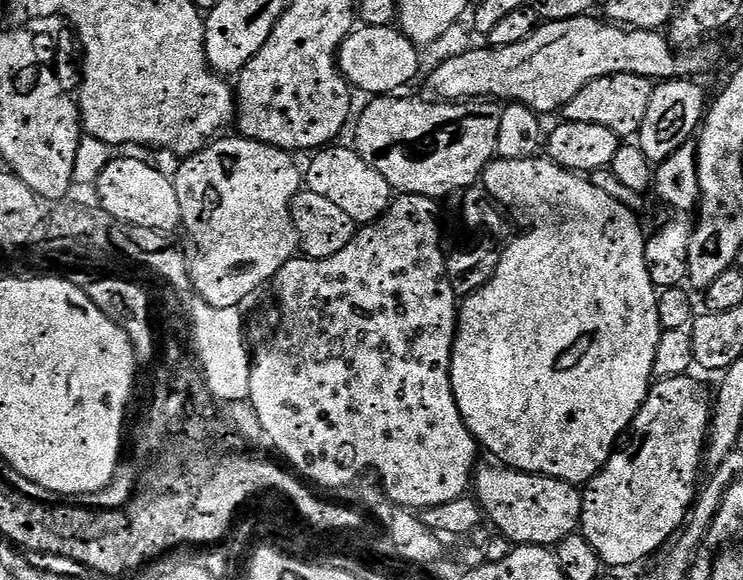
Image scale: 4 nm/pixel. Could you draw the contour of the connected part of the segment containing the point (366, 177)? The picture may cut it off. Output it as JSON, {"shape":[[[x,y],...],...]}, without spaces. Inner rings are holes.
{"shape":[[[339,144],[317,151],[309,168],[304,172],[304,184],[307,191],[322,194],[330,198],[336,206],[346,211],[357,224],[366,226],[375,223],[387,212],[394,196],[394,189],[386,178],[374,170],[354,148],[342,148]]]}

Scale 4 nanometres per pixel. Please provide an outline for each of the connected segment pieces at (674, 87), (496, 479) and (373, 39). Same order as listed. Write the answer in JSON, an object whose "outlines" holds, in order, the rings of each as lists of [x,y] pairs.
{"outlines":[[[[677,78],[657,83],[652,90],[650,110],[646,110],[646,118],[642,122],[638,133],[640,149],[651,160],[653,165],[659,166],[670,159],[678,149],[685,147],[688,140],[699,133],[706,115],[704,104],[704,88],[692,78]]],[[[504,466],[495,467],[481,467],[475,473],[474,496],[480,501],[485,517],[490,524],[492,520],[499,535],[506,537],[516,546],[555,546],[579,529],[580,512],[584,509],[584,502],[581,493],[574,490],[573,485],[561,483],[560,492],[547,492],[550,487],[547,479],[540,478],[534,482],[531,475],[509,470]]],[[[382,26],[357,27],[344,40],[340,47],[338,63],[340,72],[352,85],[353,89],[369,92],[372,98],[399,93],[416,75],[421,75],[421,49],[410,37],[405,36],[399,27]]]]}

